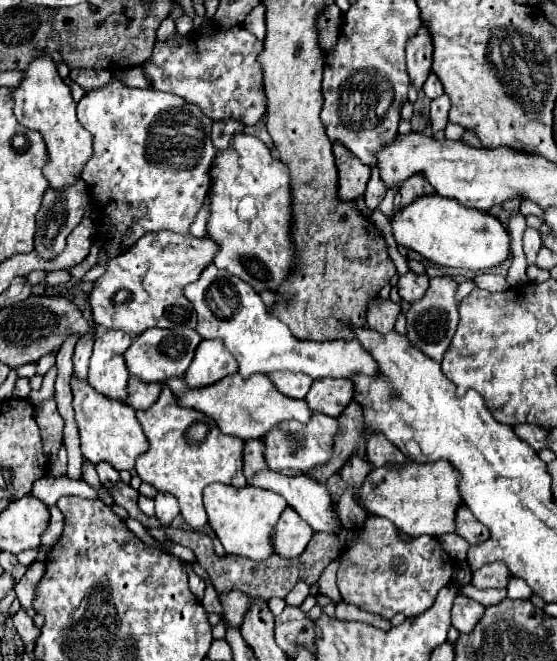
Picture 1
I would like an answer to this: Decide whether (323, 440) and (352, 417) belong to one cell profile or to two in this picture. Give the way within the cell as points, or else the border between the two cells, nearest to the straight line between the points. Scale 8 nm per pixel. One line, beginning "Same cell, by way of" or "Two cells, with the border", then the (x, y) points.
Two cells, with the border (305, 473), (331, 459), (334, 439), (339, 427), (337, 419)

